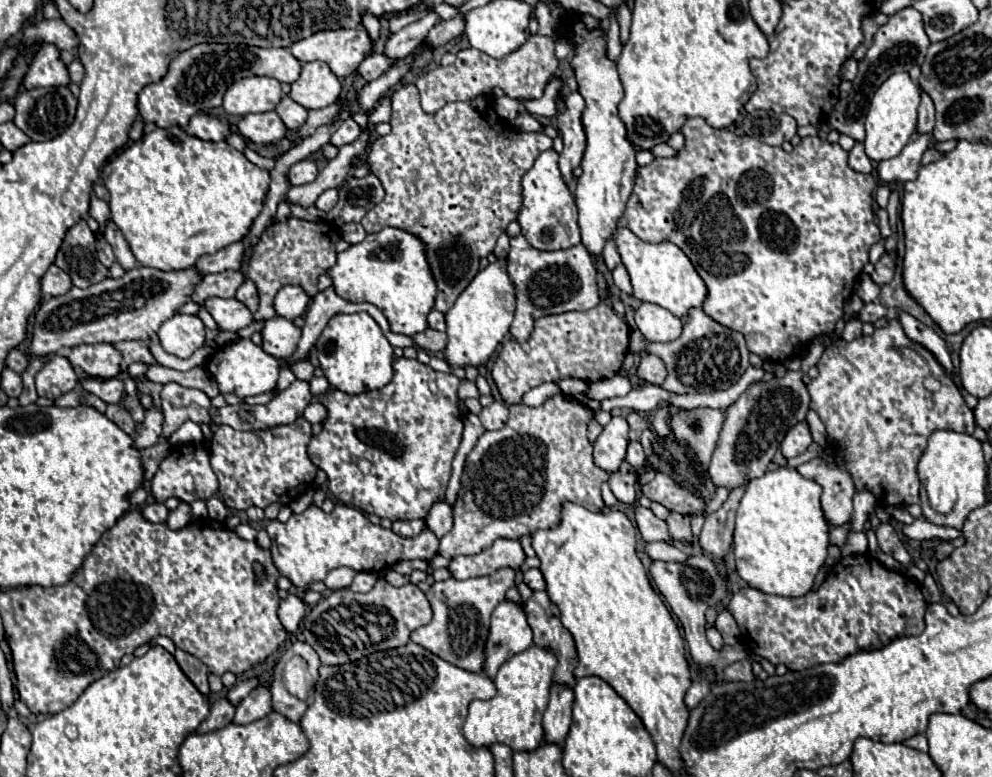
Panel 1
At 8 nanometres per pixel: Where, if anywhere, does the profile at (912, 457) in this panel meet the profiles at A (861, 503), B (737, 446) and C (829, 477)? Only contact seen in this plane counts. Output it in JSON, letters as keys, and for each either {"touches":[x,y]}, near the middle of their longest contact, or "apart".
{"A":{"touches":[872,493]},"B":{"touches":[809,397]},"C":{"touches":[851,477]}}

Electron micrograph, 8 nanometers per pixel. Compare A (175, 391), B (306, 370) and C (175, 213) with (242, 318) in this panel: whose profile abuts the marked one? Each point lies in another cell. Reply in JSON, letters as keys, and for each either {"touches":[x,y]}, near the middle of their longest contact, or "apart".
{"A":"apart","B":"apart","C":"apart"}

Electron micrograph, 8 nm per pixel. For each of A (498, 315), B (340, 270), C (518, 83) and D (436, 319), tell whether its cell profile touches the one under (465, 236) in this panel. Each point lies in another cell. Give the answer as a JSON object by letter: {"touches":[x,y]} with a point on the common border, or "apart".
{"A":{"touches":[461,292]},"B":{"touches":[426,253]},"C":{"touches":[444,104]},"D":{"touches":[439,310]}}

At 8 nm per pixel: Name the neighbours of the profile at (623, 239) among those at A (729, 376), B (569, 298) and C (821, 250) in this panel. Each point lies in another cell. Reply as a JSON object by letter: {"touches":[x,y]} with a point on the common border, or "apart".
{"A":{"touches":[689,310]},"B":"apart","C":{"touches":[680,249]}}

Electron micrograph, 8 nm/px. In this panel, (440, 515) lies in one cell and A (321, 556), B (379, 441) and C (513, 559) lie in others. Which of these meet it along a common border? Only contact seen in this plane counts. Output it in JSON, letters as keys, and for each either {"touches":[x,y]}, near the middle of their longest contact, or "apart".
{"A":{"touches":[433,533]},"B":{"touches":[432,504]},"C":"apart"}

